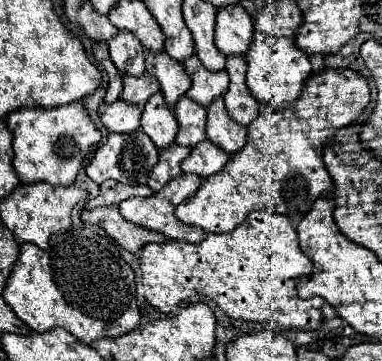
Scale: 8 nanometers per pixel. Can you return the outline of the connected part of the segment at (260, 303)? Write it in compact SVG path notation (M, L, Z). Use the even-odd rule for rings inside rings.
M254 211L242 225L228 233L212 233L202 243L190 245L182 241L168 241L168 243L150 243L144 245L140 251L140 269L142 269L142 283L144 283L144 297L146 301L160 313L168 315L188 307L190 303L200 303L204 299L214 301L228 317L246 323L274 323L284 329L294 331L314 331L322 325L322 311L324 299L313 297L303 300L298 297L296 285L310 277L312 263L300 251L298 237L292 227L292 221L286 215L274 211Z

